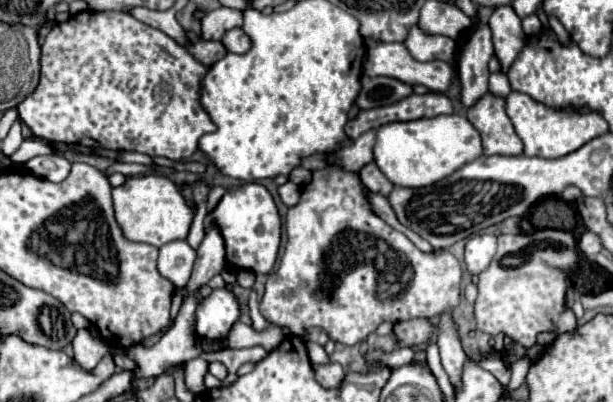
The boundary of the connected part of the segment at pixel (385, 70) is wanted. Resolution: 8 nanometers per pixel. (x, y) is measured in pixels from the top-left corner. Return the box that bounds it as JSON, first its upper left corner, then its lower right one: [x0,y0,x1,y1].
[361,42,453,92]

